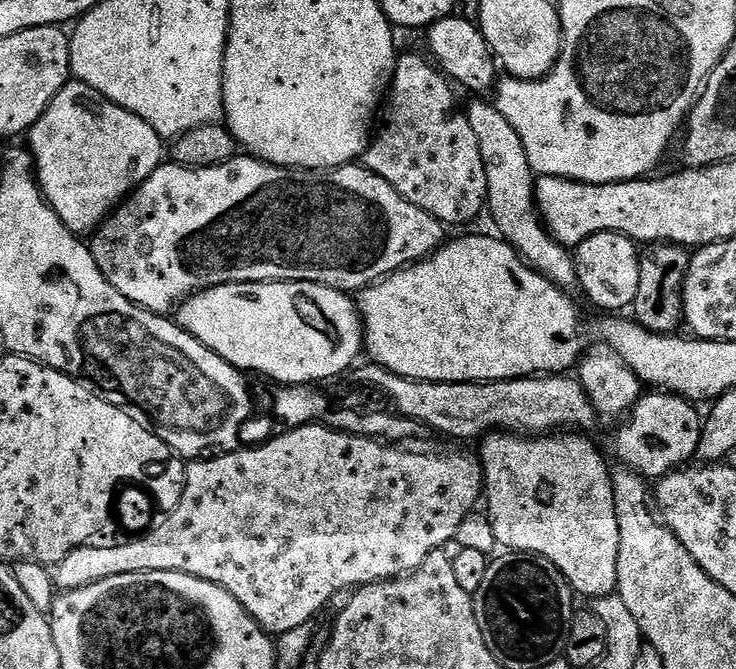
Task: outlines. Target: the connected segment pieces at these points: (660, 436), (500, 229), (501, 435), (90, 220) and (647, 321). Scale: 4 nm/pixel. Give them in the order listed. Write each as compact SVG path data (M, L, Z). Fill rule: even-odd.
M663 390L649 393L649 396L648 393L641 395L630 415L619 425L616 452L620 455L619 463L623 467L656 482L670 472L683 469L691 461L688 459L697 455L702 416L696 413L697 405L682 396Z
M476 98L472 105L467 105L466 111L470 126L474 129L474 138L478 138L478 150L482 150L482 162L486 166L486 182L488 183L487 211L492 211L492 220L496 223L495 231L515 248L520 257L536 271L542 273L546 279L552 280L561 288L571 289L571 284L577 283L576 261L573 253L559 244L553 236L549 236L548 229L541 220L536 206L536 181L537 177L532 171L526 150L522 146L522 138L518 138L518 130L496 108L495 103L483 104L483 99Z
M493 430L483 437L480 452L478 451L478 459L484 465L484 487L486 489L486 504L488 500L488 508L486 507L486 515L492 521L494 526L494 538L497 545L501 549L511 550L514 552L532 552L535 556L545 556L550 558L550 562L554 562L554 566L558 566L558 570L562 570L562 574L570 582L572 591L579 594L581 597L588 596L587 598L595 598L597 596L611 596L616 592L616 583L618 582L618 518L616 517L616 507L614 506L614 490L612 489L612 473L610 471L610 464L604 461L602 453L596 449L596 444L592 440L587 440L587 435L584 434L513 434L503 430Z
M69 82L54 98L54 102L50 102L42 118L38 118L32 128L30 139L30 151L40 190L61 222L77 234L95 233L113 209L135 192L142 182L146 182L154 170L160 168L166 156L165 141L154 130L154 126L150 126L150 122L138 118L138 114L110 102L110 98L98 94L98 90L79 82Z
M654 244L645 247L640 254L638 270L638 294L630 312L636 323L651 332L672 334L684 324L684 283L692 261L689 249L678 244Z

